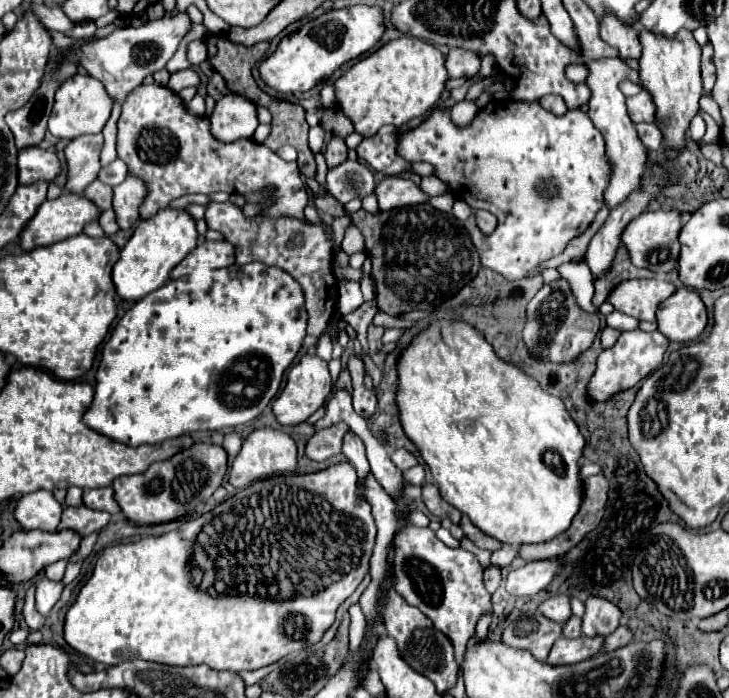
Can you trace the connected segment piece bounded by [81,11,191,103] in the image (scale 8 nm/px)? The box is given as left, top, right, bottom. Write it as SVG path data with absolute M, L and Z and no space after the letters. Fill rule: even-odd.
M181 11L177 15L165 15L161 19L149 21L141 27L129 25L123 29L115 29L111 35L81 47L81 65L89 71L91 77L99 79L105 85L113 101L123 103L127 93L139 87L147 75L153 75L155 71L165 67L165 63L173 57L181 39L189 31L191 31L191 19L187 13Z

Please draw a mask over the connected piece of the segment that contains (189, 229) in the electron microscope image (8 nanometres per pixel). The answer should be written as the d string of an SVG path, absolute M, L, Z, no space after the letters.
M165 207L153 217L139 221L131 239L121 249L121 257L113 267L113 283L121 299L137 301L149 291L155 291L169 279L169 271L185 259L185 255L199 243L199 233L195 229L195 219L185 209Z

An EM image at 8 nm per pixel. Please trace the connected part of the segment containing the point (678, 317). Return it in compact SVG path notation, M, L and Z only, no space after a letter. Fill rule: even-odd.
M681 287L657 309L659 331L669 341L693 341L707 327L707 309L697 291Z

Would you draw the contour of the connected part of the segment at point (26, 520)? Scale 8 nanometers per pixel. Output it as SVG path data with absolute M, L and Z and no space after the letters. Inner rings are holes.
M33 491L23 495L17 501L13 511L15 519L23 529L41 529L41 531L55 531L61 519L61 503L57 503L51 491Z

